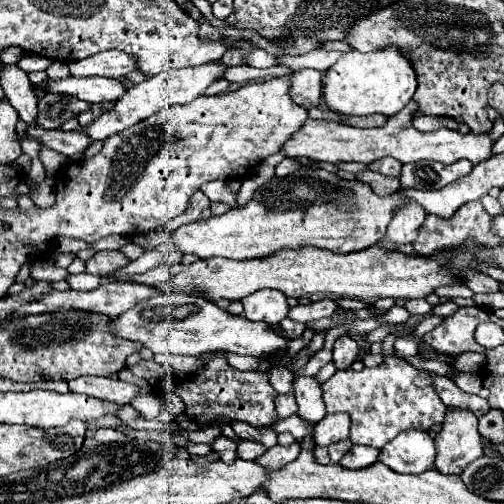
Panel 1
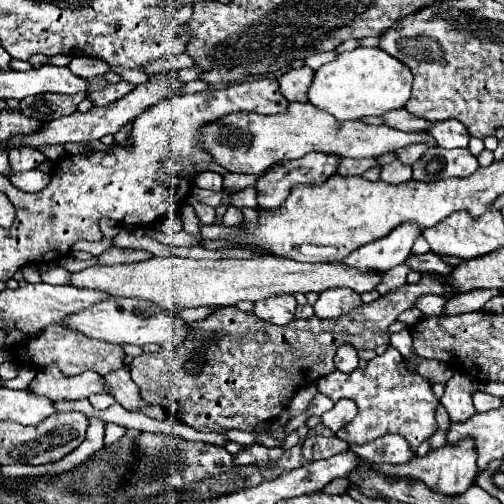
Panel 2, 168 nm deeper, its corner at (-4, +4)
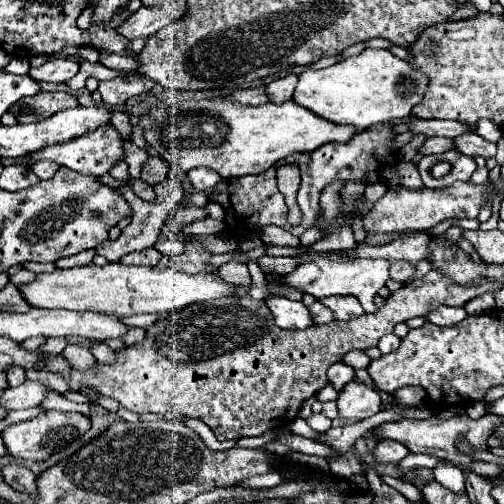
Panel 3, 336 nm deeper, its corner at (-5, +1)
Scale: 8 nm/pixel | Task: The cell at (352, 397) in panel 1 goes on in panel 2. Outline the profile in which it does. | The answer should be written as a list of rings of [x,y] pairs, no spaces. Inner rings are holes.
[[[390,347],[384,355],[378,355],[376,359],[368,361],[364,369],[358,367],[354,373],[334,371],[328,377],[322,377],[318,381],[318,391],[332,401],[348,397],[358,405],[358,419],[340,429],[336,435],[360,437],[360,445],[362,437],[378,437],[378,429],[384,429],[384,433],[398,433],[406,437],[412,449],[416,449],[438,429],[436,409],[440,405],[440,399],[434,395],[432,383],[426,377],[410,371],[406,361],[394,347]]]

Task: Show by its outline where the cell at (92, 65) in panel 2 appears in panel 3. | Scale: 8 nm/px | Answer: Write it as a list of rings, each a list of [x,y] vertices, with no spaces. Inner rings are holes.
[[[49,58],[45,64],[37,66],[37,68],[29,68],[29,76],[33,76],[35,80],[43,80],[43,82],[67,82],[69,78],[73,78],[79,70],[79,64],[71,58],[67,60],[57,60],[57,58]]]

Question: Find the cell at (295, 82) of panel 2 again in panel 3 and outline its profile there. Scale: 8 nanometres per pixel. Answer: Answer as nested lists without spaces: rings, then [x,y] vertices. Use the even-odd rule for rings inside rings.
[[[287,74],[285,78],[277,78],[277,80],[269,82],[265,86],[265,90],[267,90],[267,96],[271,102],[281,104],[281,102],[291,100],[295,86],[297,86],[297,74]]]

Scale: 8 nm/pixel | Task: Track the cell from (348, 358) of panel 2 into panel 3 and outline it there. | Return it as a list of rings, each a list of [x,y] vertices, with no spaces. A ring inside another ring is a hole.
[[[337,362],[327,370],[327,380],[329,380],[329,384],[333,384],[333,388],[337,388],[337,392],[341,392],[341,388],[349,380],[353,380],[353,376],[355,376],[355,370],[345,366],[343,362]]]

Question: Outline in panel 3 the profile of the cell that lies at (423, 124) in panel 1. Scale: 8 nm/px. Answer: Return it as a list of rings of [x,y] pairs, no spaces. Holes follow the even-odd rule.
[[[463,134],[455,138],[455,150],[463,152],[465,156],[483,156],[483,158],[493,158],[497,152],[497,146],[493,142],[487,142],[479,134]]]

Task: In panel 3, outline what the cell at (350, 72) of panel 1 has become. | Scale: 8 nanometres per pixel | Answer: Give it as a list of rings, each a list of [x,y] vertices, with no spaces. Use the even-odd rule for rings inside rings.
[[[367,48],[359,56],[345,58],[335,66],[321,70],[307,68],[301,72],[293,102],[333,124],[349,124],[357,130],[365,130],[371,124],[409,116],[413,106],[421,104],[427,84],[429,76],[413,68],[409,62],[393,56],[389,50]]]

